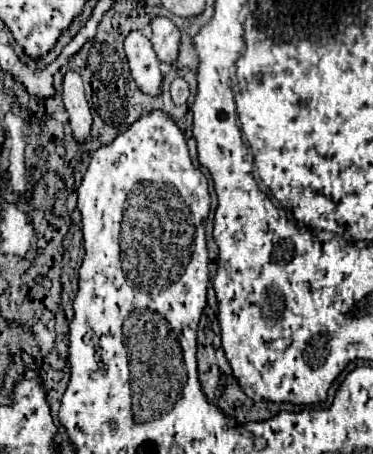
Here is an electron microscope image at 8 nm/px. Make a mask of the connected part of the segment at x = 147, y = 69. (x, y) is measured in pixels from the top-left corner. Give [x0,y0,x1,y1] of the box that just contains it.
[124,30,162,96]

